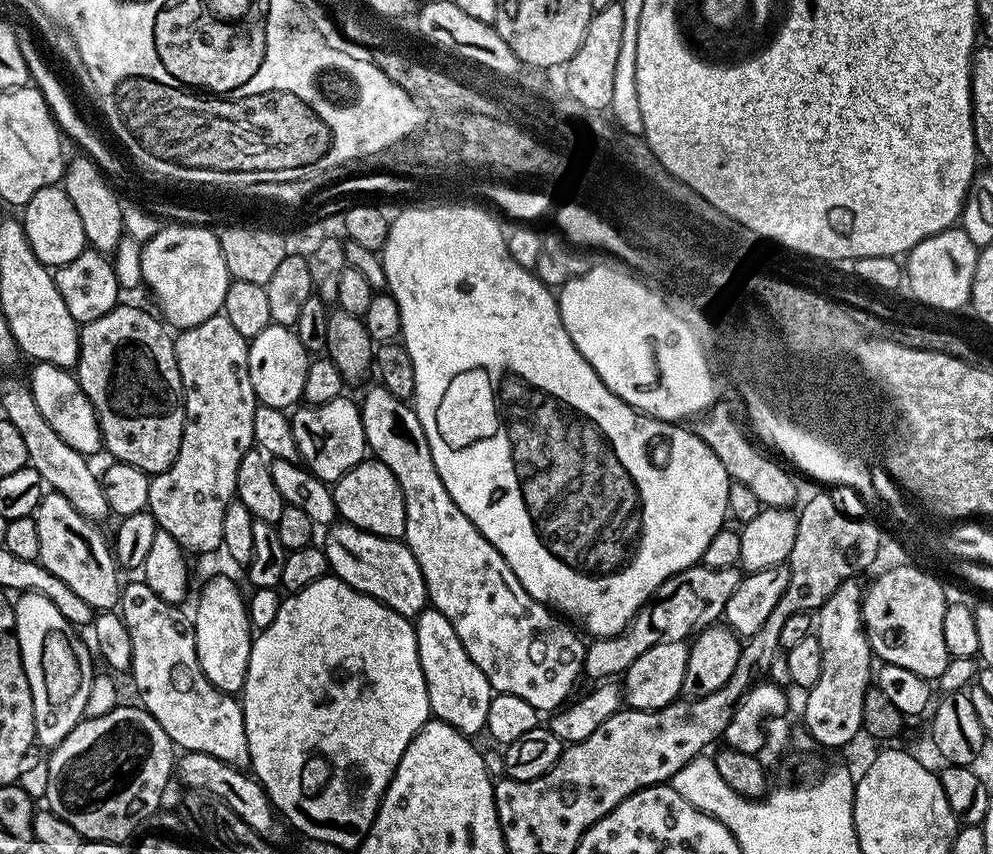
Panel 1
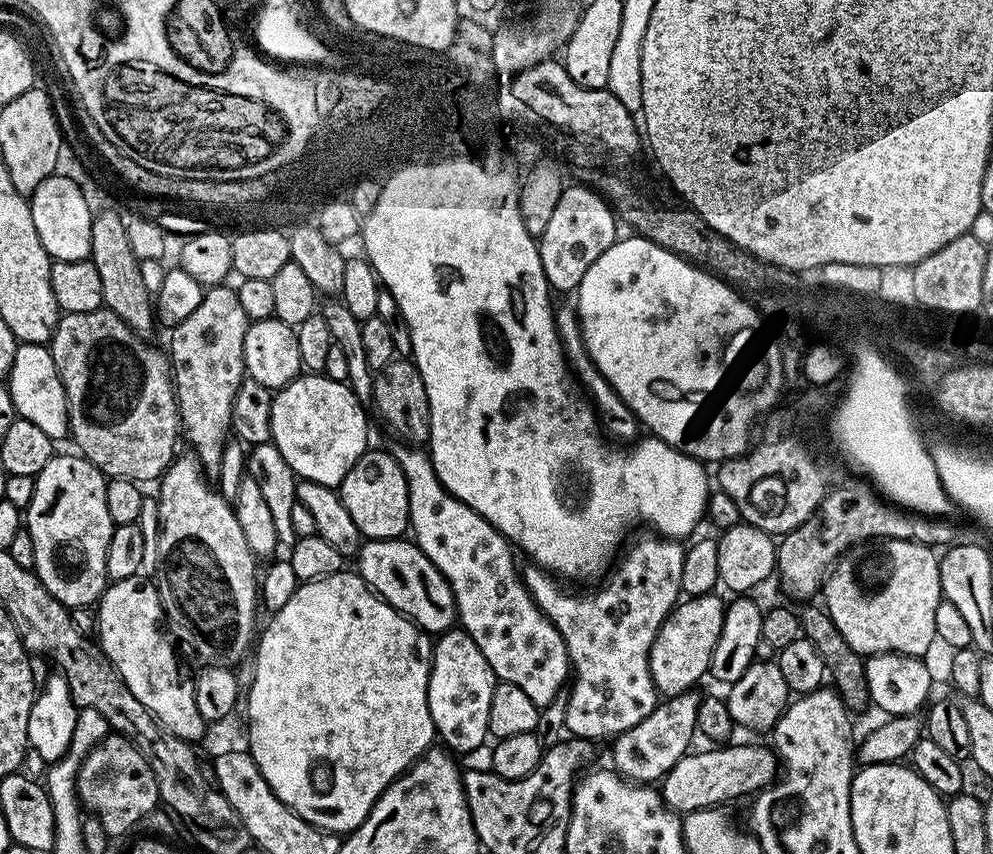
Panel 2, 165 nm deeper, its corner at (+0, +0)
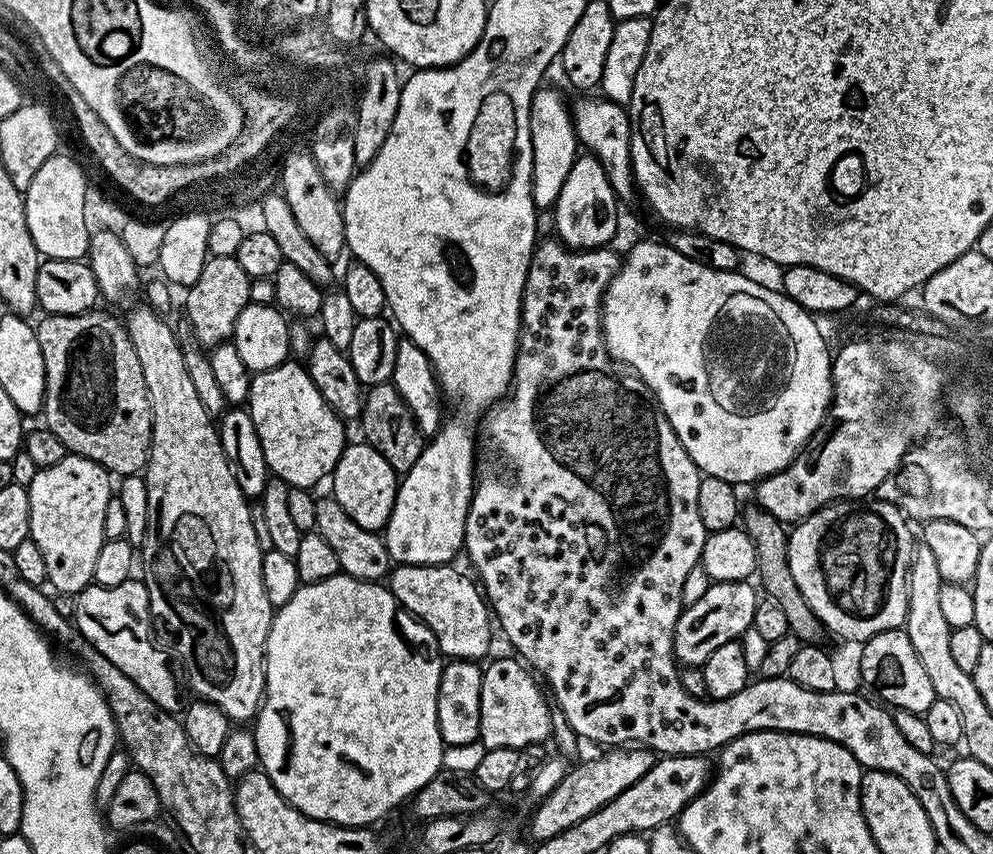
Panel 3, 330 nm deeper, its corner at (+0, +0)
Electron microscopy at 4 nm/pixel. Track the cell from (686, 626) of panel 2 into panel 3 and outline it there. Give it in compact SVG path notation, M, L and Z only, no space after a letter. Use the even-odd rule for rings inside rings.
M735 580L729 584L709 583L706 594L702 594L698 602L687 605L681 611L672 639L672 655L681 665L703 666L710 654L718 650L718 646L726 646L726 642L739 640L744 631L752 627L758 592L750 585L748 580Z

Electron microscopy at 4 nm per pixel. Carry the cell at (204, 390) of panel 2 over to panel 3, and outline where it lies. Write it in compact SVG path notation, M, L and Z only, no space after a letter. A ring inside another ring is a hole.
M209 255L202 266L202 274L198 274L198 282L187 289L184 300L183 315L190 322L196 341L205 349L211 350L217 344L231 341L232 331L238 322L238 314L250 303L250 286L252 280L238 266L235 256Z

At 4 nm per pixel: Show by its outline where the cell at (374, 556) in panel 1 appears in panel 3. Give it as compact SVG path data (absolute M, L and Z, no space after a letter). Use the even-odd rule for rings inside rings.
M429 562L393 567L390 572L390 591L403 611L405 608L410 615L417 616L432 631L445 657L479 661L492 644L494 624L490 619L490 608L473 577L463 576L448 566L444 562Z

